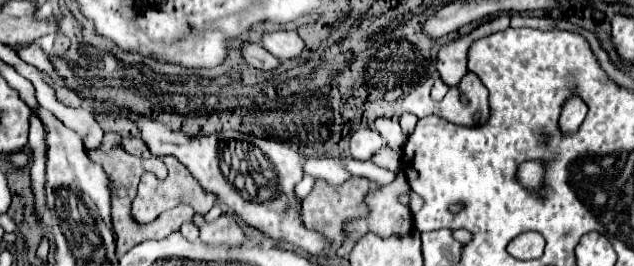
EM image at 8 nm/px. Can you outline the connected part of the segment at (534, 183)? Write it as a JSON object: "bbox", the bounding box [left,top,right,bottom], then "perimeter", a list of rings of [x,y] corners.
{"bbox":[517,161,545,193],"perimeter":[[[525,161],[517,169],[517,181],[529,193],[541,193],[543,185],[545,185],[543,173],[545,173],[545,163],[543,161]]]}

